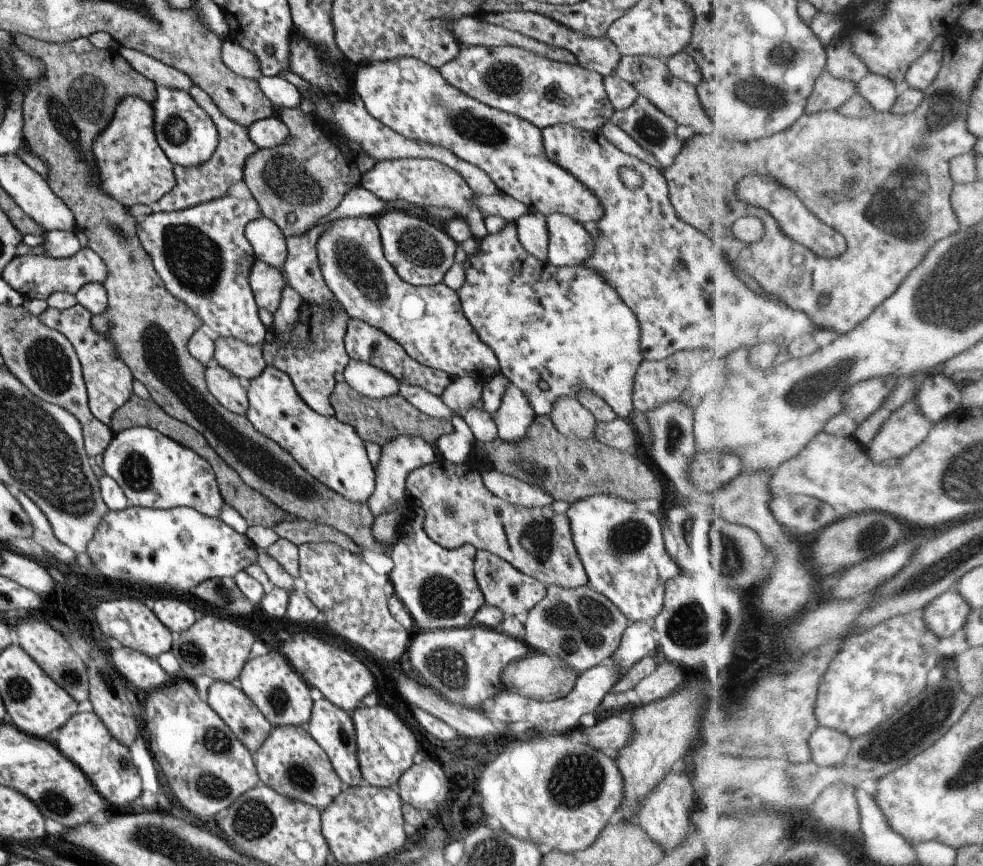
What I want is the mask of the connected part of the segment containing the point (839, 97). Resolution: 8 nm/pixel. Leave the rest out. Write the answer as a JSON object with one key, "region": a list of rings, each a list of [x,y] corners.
{"region":[[[823,70],[814,82],[814,92],[811,94],[810,102],[806,104],[804,114],[815,115],[822,111],[838,111],[858,92],[857,83],[839,79],[830,70]]]}

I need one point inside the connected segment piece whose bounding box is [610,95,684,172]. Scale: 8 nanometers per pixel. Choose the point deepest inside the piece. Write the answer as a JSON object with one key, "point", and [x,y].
{"point":[655,131]}

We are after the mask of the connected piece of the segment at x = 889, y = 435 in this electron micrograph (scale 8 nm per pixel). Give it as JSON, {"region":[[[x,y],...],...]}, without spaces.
{"region":[[[919,394],[914,401],[909,402],[900,410],[897,410],[892,415],[892,418],[886,421],[880,434],[878,434],[874,442],[871,442],[868,446],[868,452],[872,460],[881,463],[886,462],[886,460],[904,459],[910,453],[914,453],[916,449],[920,448],[923,442],[931,436],[931,430],[934,428],[934,424],[919,409],[919,403],[917,402],[918,398]]]}

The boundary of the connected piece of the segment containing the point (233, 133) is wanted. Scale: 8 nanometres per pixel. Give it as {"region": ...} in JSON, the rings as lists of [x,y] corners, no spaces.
{"region":[[[192,85],[189,92],[191,97],[201,106],[215,122],[218,131],[218,144],[212,158],[197,167],[183,167],[173,165],[175,185],[169,193],[166,193],[158,202],[150,206],[153,212],[158,211],[181,211],[187,208],[219,199],[227,194],[228,188],[234,182],[243,180],[243,166],[247,158],[258,150],[257,146],[249,137],[246,127],[240,126],[232,119],[222,114],[216,103],[199,86]]]}

